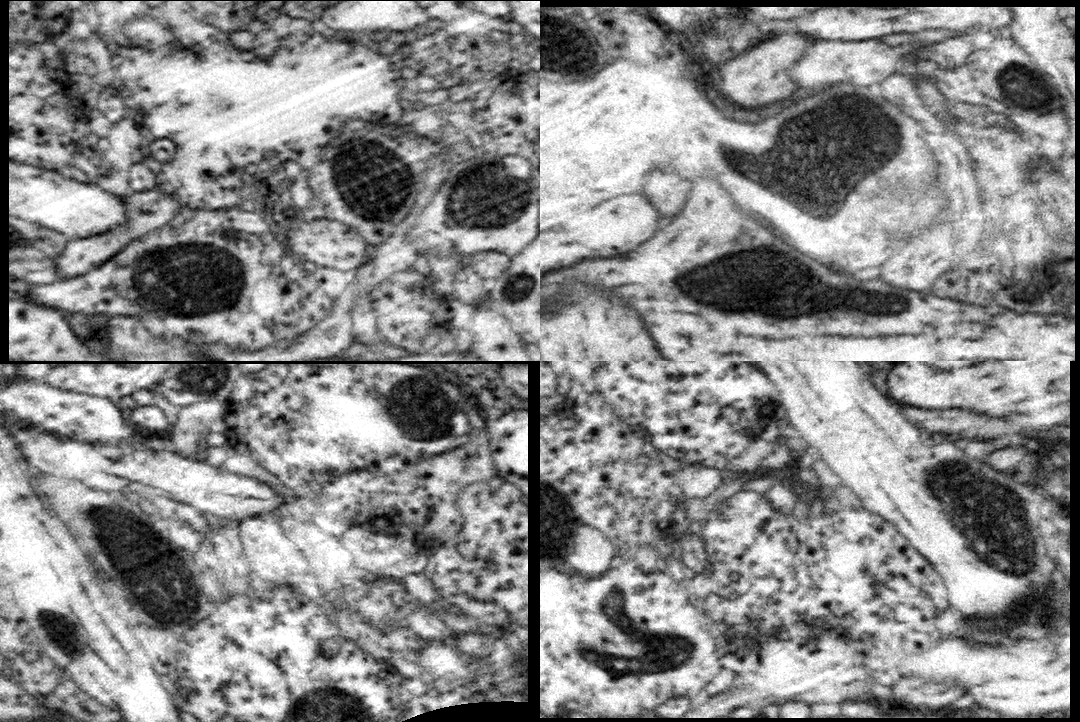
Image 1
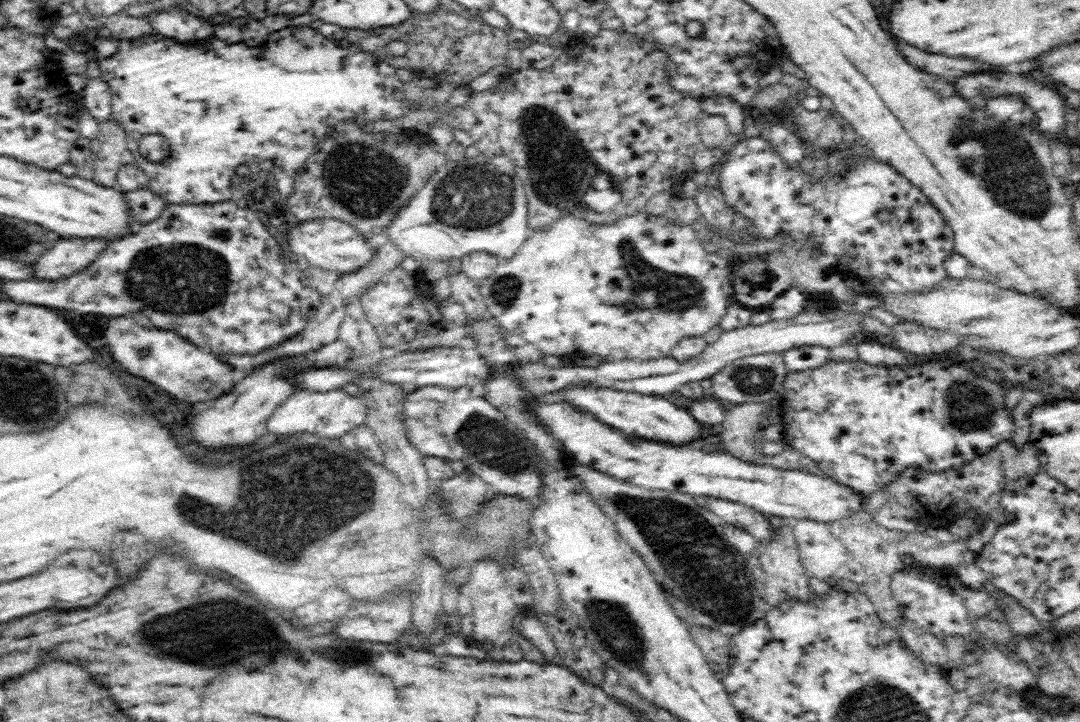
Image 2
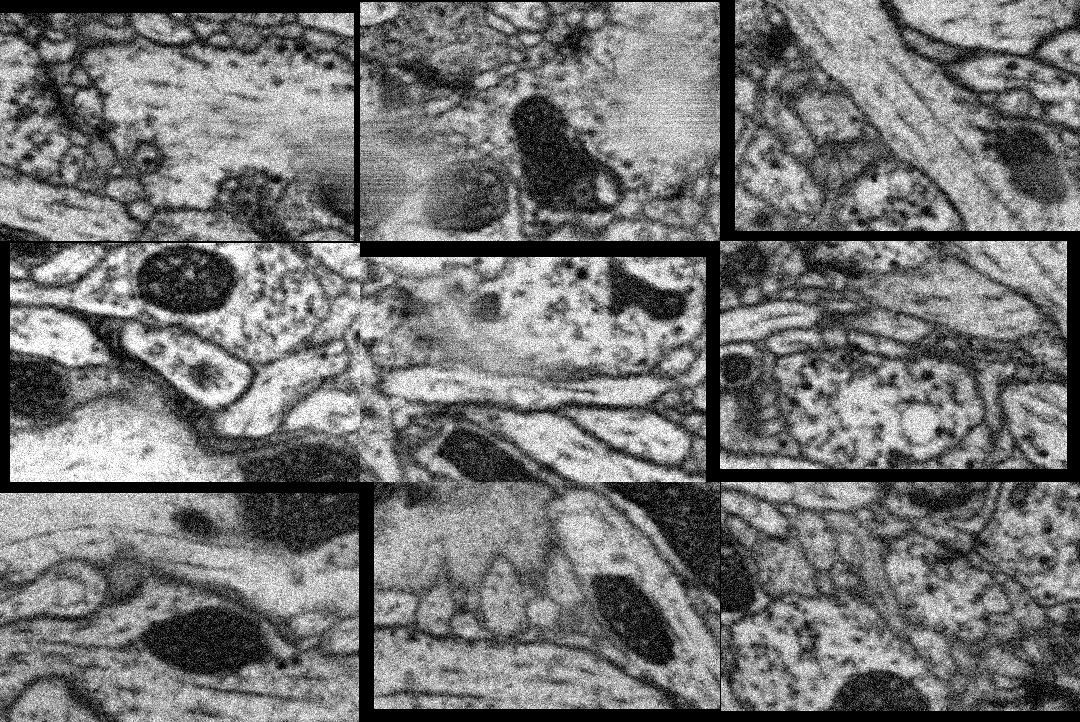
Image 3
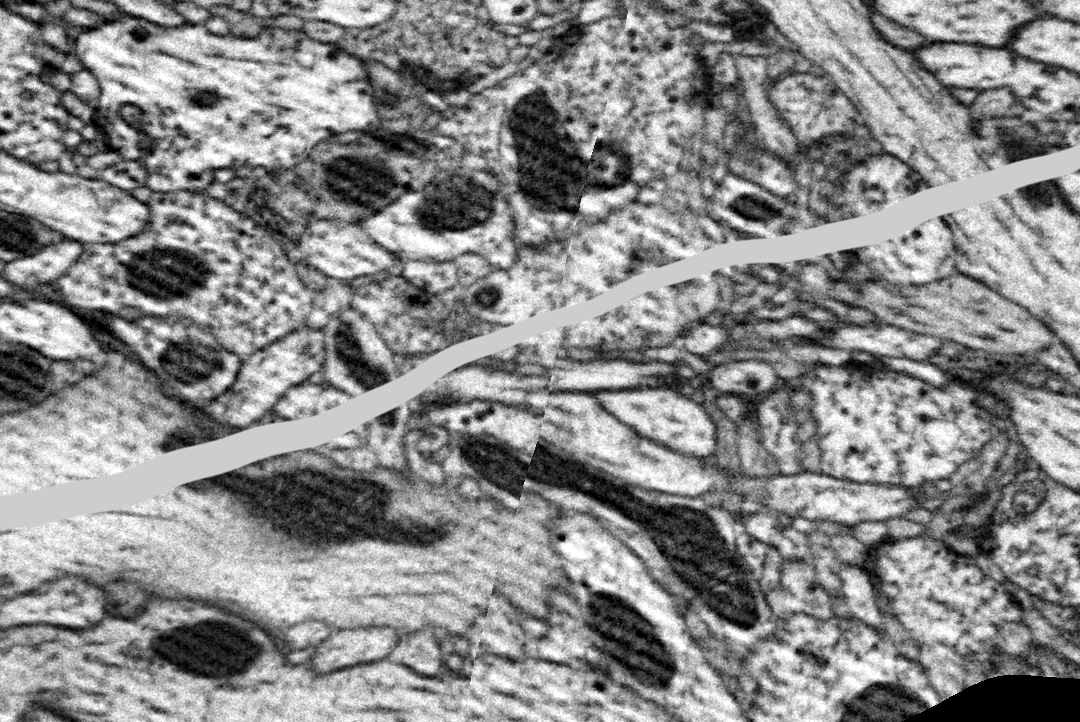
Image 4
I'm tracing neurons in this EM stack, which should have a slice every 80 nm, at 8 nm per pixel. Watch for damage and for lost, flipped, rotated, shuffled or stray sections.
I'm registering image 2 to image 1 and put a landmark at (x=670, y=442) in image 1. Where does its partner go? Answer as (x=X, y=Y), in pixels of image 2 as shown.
(x=681, y=86)

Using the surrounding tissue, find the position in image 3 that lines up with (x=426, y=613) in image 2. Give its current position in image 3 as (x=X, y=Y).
(x=439, y=599)

